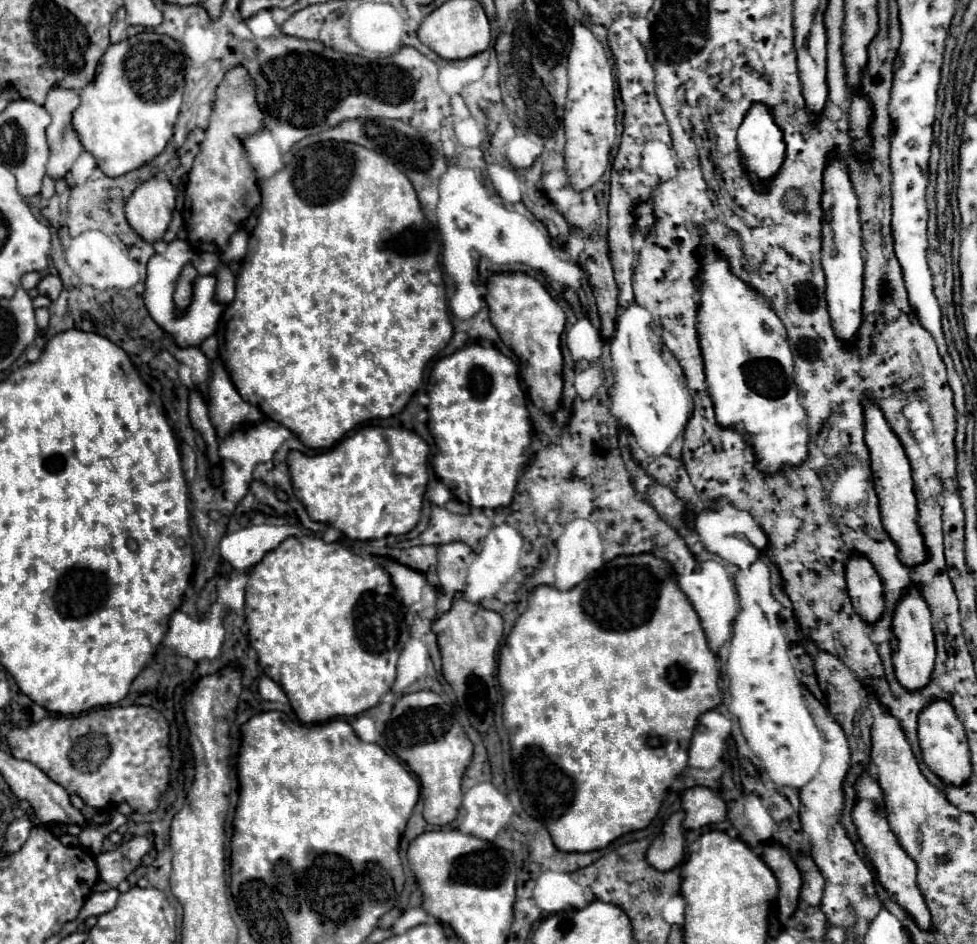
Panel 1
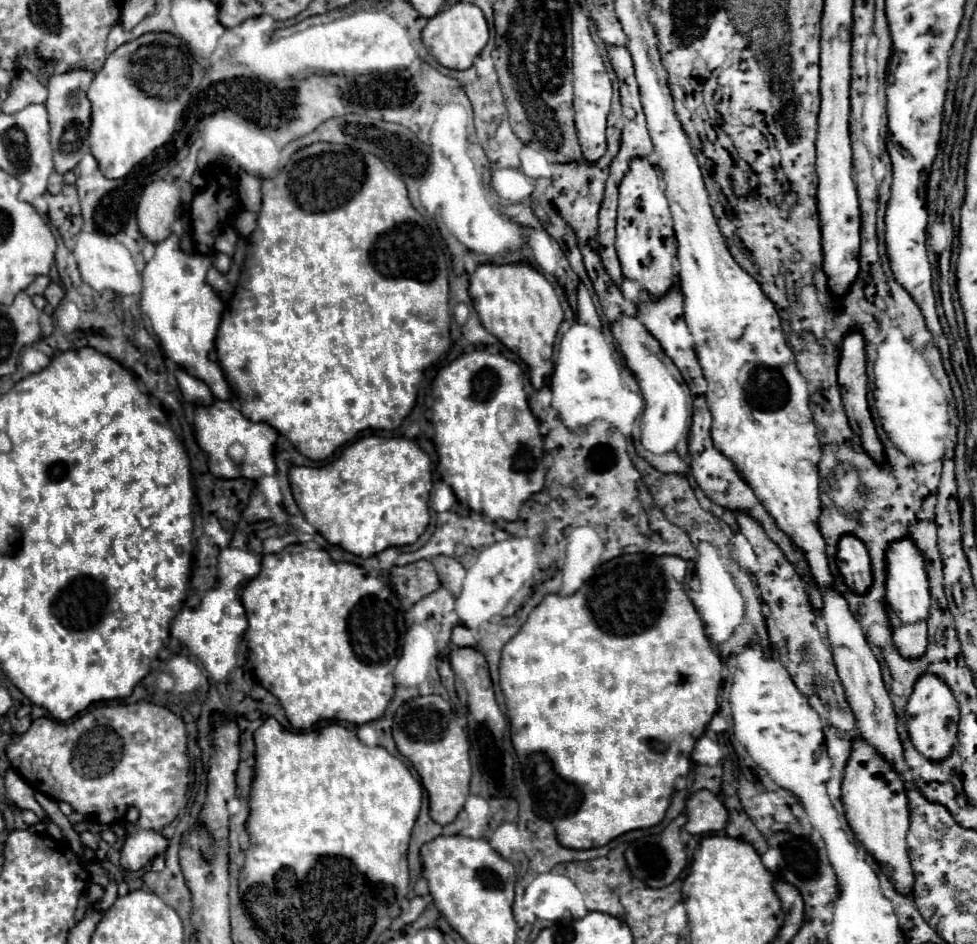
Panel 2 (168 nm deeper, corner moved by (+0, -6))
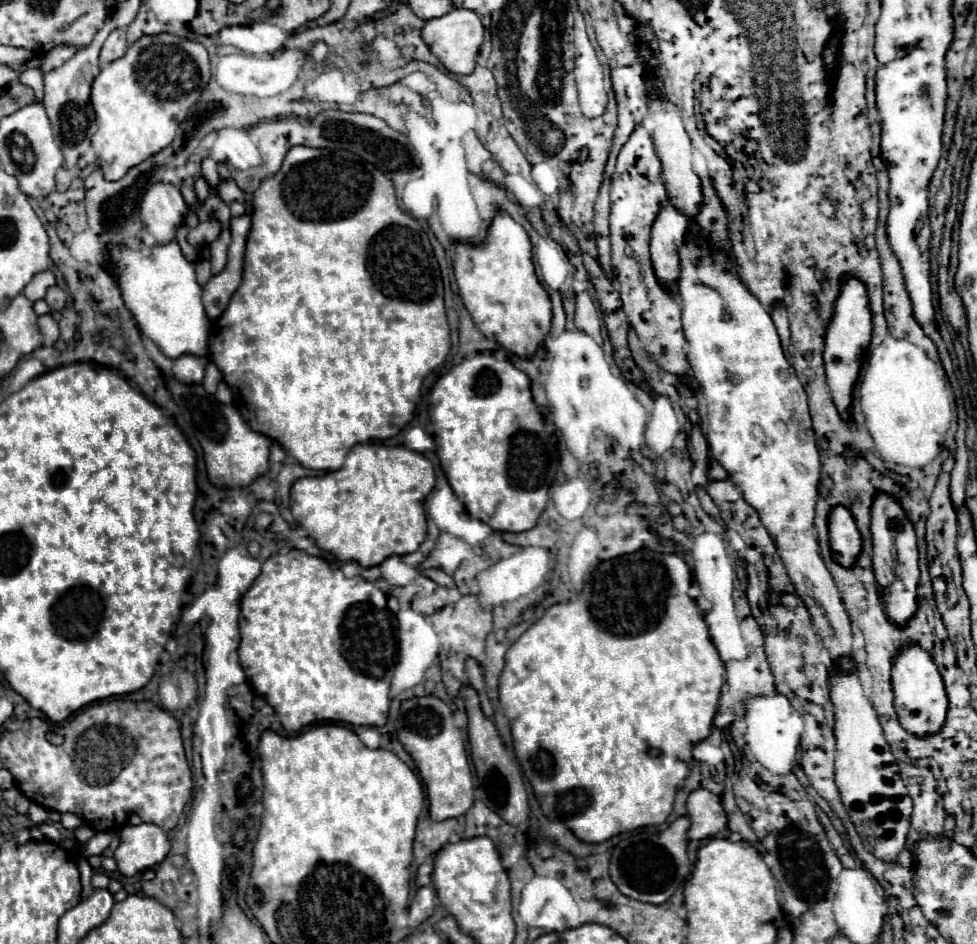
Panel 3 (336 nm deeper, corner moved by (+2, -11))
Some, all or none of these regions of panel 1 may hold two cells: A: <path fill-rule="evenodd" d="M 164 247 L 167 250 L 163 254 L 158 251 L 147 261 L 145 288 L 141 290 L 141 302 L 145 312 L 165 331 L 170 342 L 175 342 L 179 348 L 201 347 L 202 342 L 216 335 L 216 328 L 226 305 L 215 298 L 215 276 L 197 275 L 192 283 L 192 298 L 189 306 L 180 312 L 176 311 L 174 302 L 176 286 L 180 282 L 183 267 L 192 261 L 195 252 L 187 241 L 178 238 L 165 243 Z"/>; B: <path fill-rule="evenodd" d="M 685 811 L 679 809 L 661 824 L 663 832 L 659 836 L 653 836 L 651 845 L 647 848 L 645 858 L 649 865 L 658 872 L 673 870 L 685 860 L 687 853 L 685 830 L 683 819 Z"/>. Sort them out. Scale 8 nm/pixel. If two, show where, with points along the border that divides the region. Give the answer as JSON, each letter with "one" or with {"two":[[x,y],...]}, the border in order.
{"A":"one","B":"one"}

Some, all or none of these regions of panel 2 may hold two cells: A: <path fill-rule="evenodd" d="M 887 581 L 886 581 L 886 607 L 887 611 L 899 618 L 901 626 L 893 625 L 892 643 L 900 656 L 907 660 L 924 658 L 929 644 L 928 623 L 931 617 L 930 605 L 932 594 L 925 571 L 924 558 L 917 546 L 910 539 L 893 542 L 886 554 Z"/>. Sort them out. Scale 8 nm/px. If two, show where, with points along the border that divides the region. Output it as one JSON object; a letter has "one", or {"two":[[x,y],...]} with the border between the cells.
{"A":"one"}

